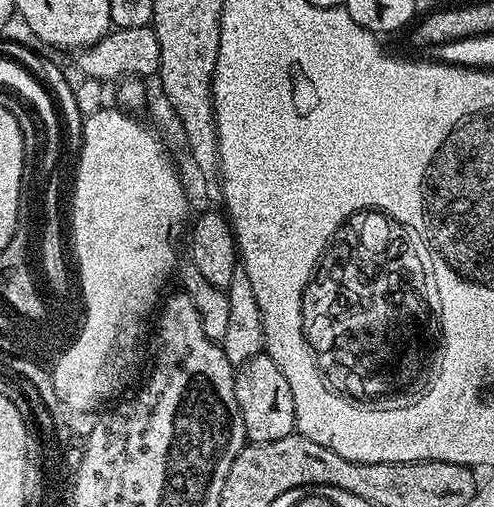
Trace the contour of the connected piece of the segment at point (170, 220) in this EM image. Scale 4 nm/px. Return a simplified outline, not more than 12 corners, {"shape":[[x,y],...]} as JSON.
{"shape":[[136,115],[84,117],[73,252],[85,336],[53,392],[96,413],[178,271],[189,200]]}

